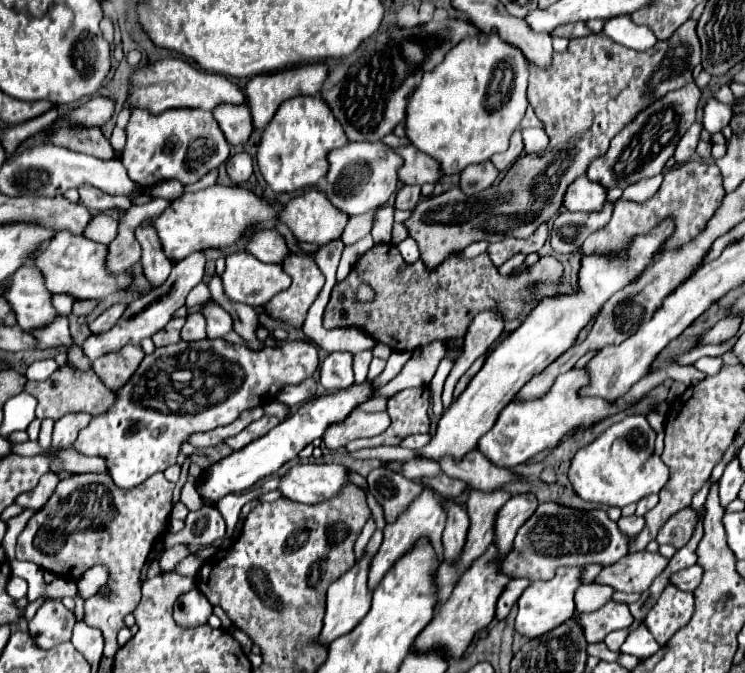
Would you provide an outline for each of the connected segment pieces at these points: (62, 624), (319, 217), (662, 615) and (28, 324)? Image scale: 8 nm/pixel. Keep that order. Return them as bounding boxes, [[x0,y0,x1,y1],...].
[[28,599,74,649],[282,191,350,245],[646,585,694,645],[4,263,58,331]]

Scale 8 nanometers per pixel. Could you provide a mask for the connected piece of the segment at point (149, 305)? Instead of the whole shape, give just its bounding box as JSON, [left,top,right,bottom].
[82,253,206,361]

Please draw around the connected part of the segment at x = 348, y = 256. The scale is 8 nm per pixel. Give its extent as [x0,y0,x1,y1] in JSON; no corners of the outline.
[336,234,374,281]

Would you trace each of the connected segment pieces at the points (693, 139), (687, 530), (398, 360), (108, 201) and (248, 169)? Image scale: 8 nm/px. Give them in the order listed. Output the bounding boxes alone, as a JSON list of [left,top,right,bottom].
[[674,117,702,163],[656,507,698,549],[372,351,412,387],[78,185,132,213],[226,151,254,185]]

